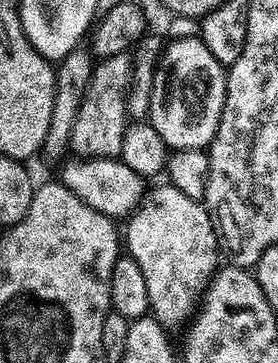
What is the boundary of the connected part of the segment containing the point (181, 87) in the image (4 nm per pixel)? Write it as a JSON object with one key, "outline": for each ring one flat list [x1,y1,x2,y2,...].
{"outline":[[200,36,181,37,178,41,170,40,165,46,165,51,161,55,160,61,157,63,156,69,153,71,153,89,149,92,149,103,147,106,148,124,155,127,155,131,159,131,159,135,163,135,163,139,168,143,170,150,178,149,203,149,208,150,209,144,215,139,215,131,219,127,219,119,223,115,223,107,225,106,225,79,227,76,226,66,219,63,219,59,215,59,215,55,211,55,211,51,207,51,207,47,201,42]]}

